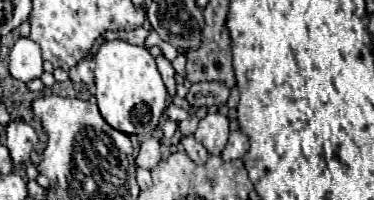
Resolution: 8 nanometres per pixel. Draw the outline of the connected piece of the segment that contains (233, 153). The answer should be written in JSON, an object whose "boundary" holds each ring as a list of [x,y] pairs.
{"boundary":[[[240,130],[230,132],[228,144],[226,144],[226,148],[222,150],[222,158],[228,162],[228,160],[242,158],[246,152],[248,152],[248,136],[242,134]]]}

